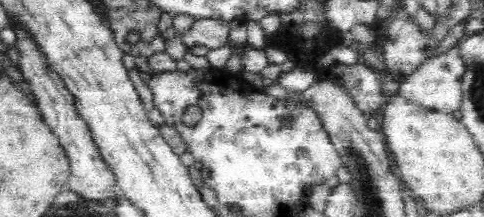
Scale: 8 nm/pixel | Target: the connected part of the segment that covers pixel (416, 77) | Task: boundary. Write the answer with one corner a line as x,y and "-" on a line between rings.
444,53
440,57
432,57
430,60
424,61
416,70
412,70
410,74
406,75
400,81
398,93
430,110
440,110
451,114
458,110
458,102
462,100
462,93
460,93
462,74
462,59
458,53

